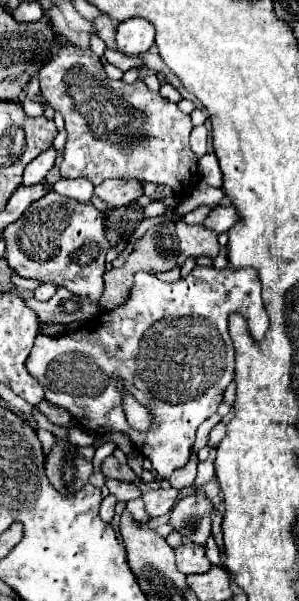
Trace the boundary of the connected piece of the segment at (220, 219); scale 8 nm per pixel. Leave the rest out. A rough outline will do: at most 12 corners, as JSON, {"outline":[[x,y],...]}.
{"outline":[[216,206],[204,226],[220,234],[240,220],[234,206]]}

